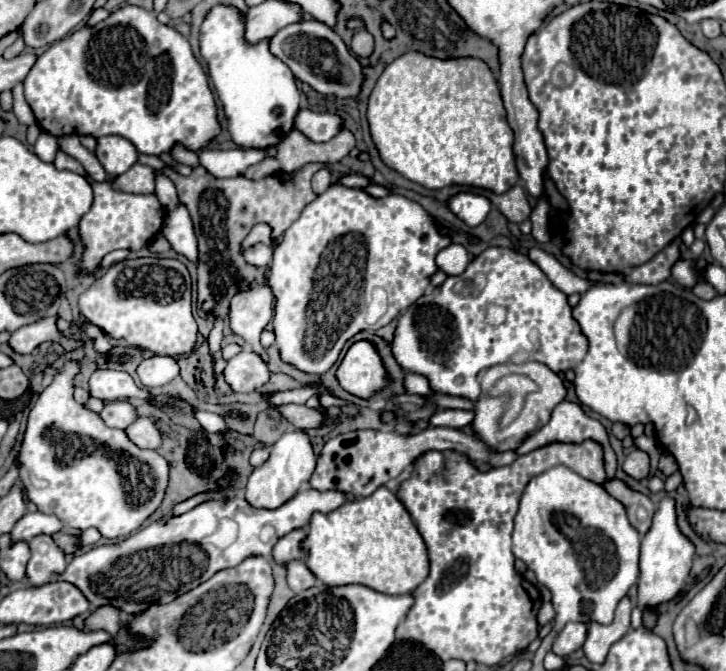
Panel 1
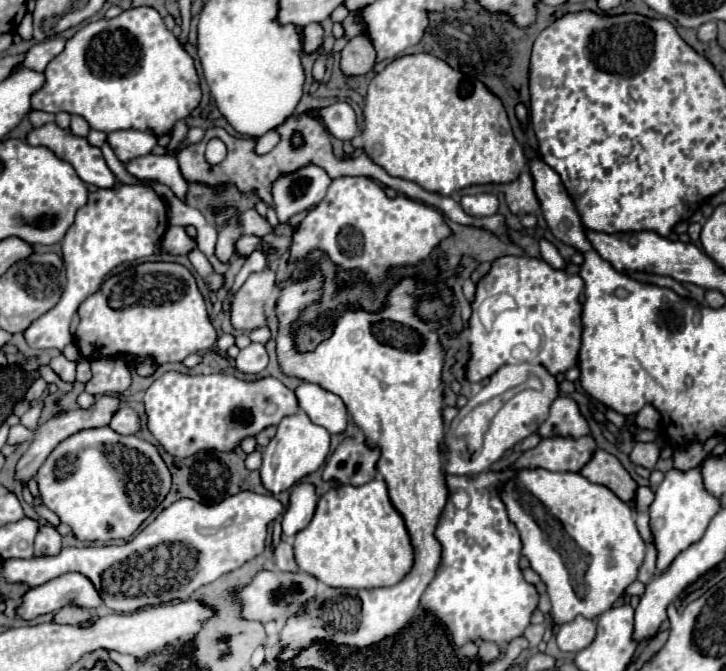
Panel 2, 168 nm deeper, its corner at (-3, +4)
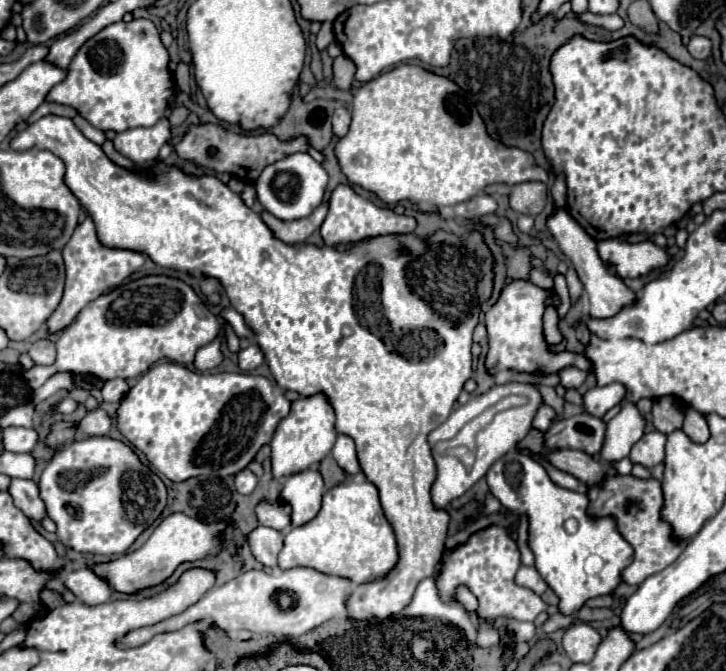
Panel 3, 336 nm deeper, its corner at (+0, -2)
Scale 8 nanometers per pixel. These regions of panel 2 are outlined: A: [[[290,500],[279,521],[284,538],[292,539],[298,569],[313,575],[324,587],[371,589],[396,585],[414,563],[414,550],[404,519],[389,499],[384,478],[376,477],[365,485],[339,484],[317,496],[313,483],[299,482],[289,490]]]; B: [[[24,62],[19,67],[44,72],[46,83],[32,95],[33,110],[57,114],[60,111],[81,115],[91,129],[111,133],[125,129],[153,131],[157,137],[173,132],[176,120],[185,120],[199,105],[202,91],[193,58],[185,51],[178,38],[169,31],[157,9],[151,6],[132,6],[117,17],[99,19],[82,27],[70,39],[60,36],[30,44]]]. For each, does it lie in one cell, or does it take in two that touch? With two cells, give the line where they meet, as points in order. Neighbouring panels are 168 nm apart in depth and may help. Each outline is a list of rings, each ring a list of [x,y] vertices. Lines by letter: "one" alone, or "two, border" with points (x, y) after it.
A: two, border (319, 496), (309, 523), (292, 538)
B: two, border (67, 40), (63, 49), (44, 68), (44, 71)

